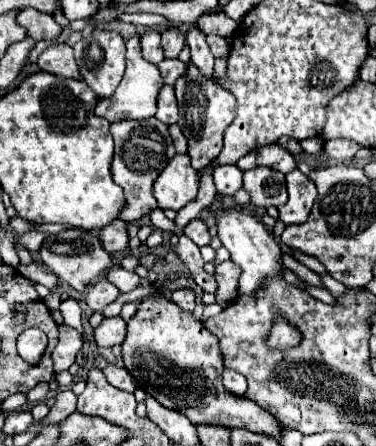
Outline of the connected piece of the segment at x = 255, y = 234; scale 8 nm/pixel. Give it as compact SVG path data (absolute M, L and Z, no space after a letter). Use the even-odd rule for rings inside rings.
M220 208L216 212L216 228L218 228L218 238L220 238L222 246L230 252L230 260L242 268L238 294L252 296L254 290L260 288L264 278L280 276L280 270L282 270L282 264L280 264L282 250L276 244L274 236L264 228L262 222L258 222L254 216L238 214L232 208Z

